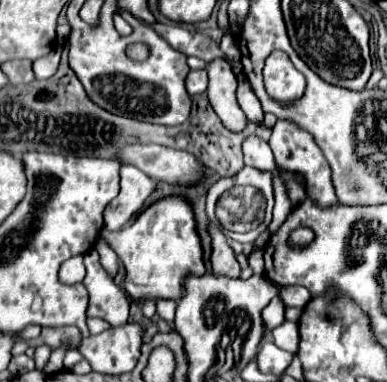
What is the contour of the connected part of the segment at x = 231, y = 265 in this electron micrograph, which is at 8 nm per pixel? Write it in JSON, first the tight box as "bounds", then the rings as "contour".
{"bounds":[211,231,241,279],"contour":[[[211,231],[213,235],[213,255],[211,255],[211,269],[215,275],[225,275],[231,279],[239,279],[241,269],[235,259],[233,249],[227,245],[225,235],[219,231]]]}

